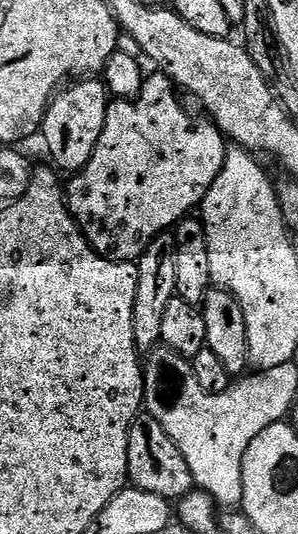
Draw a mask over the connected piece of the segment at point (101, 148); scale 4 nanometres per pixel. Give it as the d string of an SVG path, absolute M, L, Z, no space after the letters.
M154 71L143 80L140 95L133 101L111 100L92 159L65 186L66 206L74 220L82 226L90 246L111 261L137 262L161 233L173 230L179 221L201 206L208 187L216 183L216 175L224 167L228 141L222 130L213 123L197 125L178 102L177 95L174 82L165 73Z

